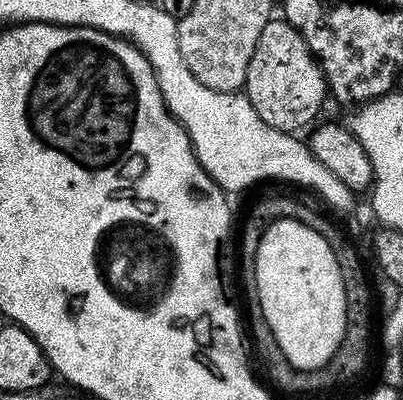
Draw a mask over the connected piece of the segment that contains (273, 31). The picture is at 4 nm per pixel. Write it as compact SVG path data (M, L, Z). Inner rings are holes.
M280 16L269 18L266 28L262 28L262 36L258 36L254 56L250 56L250 64L246 68L246 80L242 90L248 95L250 104L259 112L261 120L267 126L285 130L287 134L296 134L303 126L311 127L324 106L324 98L329 97L323 66L320 65L316 55L310 52L300 33Z

